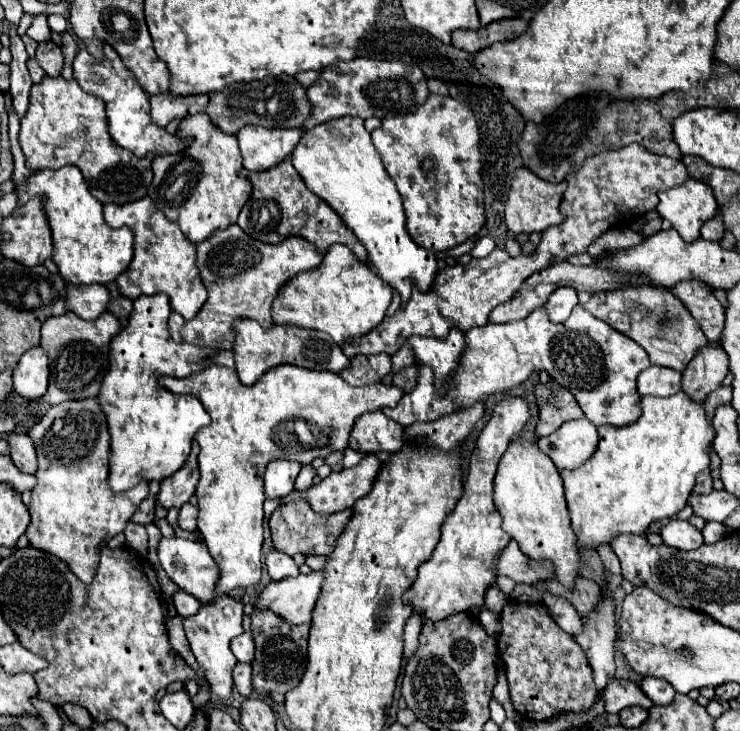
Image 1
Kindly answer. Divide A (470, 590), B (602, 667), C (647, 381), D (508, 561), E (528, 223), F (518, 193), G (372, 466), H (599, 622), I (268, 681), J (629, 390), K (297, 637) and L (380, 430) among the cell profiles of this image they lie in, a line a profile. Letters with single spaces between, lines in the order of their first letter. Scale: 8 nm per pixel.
A
B H
C
D
E F
G
I K
J
L

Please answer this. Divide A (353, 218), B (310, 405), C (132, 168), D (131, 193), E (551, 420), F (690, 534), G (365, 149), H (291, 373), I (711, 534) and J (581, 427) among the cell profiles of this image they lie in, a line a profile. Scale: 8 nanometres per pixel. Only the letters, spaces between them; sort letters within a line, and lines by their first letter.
A G
B H
C D
E
F
I
J

